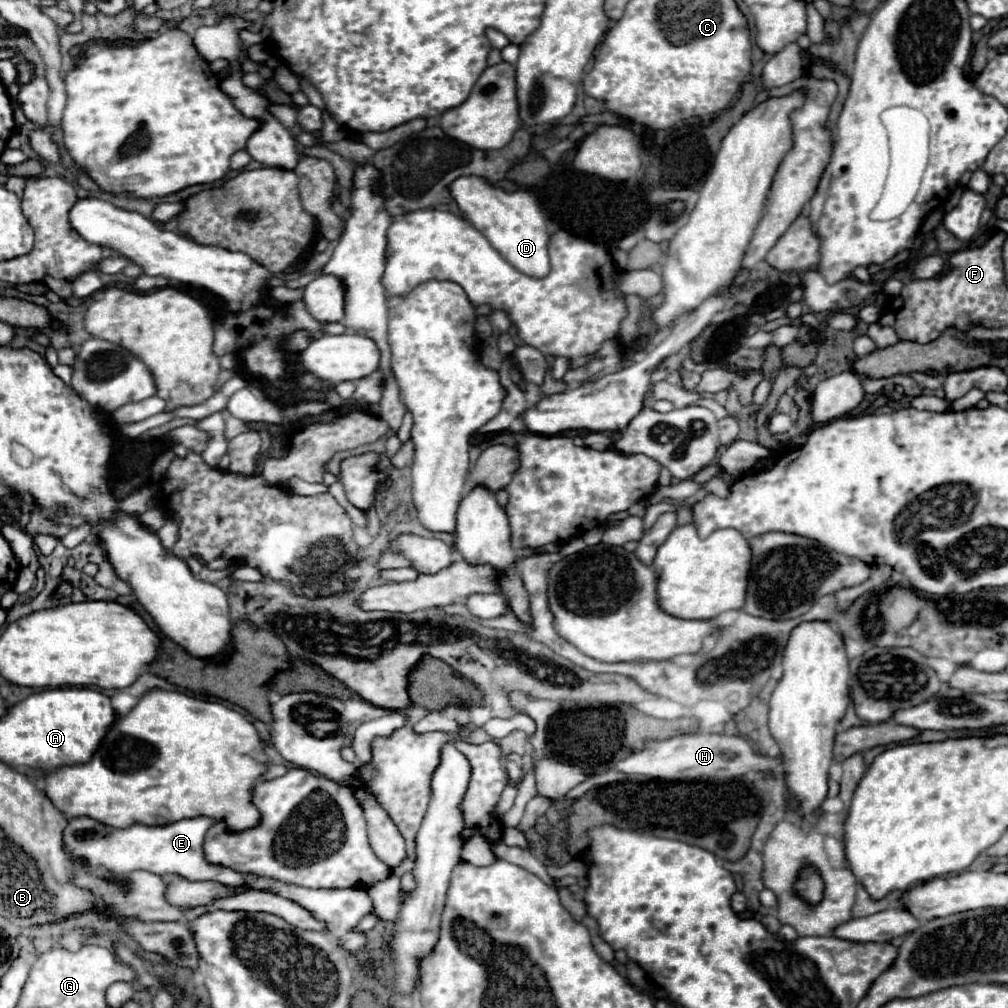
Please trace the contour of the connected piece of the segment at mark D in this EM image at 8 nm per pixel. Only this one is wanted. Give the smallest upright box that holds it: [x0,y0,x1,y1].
[451,177,551,279]

